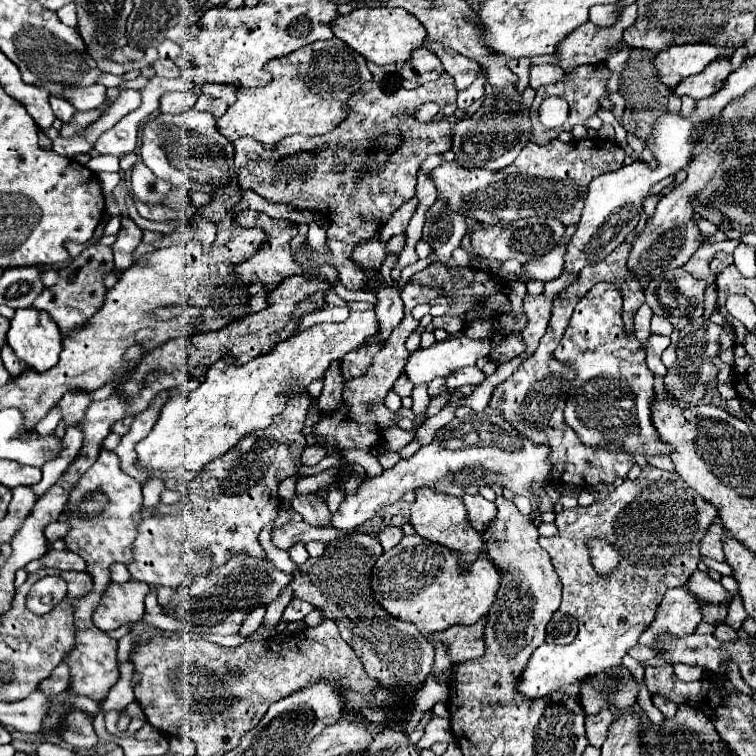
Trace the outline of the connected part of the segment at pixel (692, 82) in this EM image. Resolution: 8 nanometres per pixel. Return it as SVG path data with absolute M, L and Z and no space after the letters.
M718 57L710 63L710 67L706 67L706 71L702 71L702 75L694 75L678 83L678 87L674 87L674 93L690 95L692 99L704 99L710 97L714 91L718 91L718 87L722 87L728 75L730 75L730 57Z

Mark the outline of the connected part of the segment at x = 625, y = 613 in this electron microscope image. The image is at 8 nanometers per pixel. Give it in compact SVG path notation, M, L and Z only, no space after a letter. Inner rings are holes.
M646 465L638 479L624 479L620 487L616 487L606 501L592 503L588 507L564 509L556 515L558 535L540 537L538 543L550 553L554 569L562 581L562 603L560 611L570 613L578 619L578 635L570 645L542 645L530 657L530 665L526 665L526 675L522 679L520 691L526 697L542 697L550 695L554 687L562 687L574 683L576 679L584 679L588 675L598 675L622 663L622 657L630 647L638 643L638 635L654 621L654 611L662 601L662 595L674 587L686 584L690 576L697 570L700 557L700 541L706 535L708 527L718 519L718 509L702 499L676 471L662 471L652 465ZM604 539L616 547L620 553L620 563L616 571L608 577L600 577L590 561L588 541Z

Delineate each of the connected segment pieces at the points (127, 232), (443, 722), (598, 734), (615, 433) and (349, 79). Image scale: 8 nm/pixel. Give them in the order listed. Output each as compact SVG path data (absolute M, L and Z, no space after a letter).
M122 219L122 229L118 231L118 239L112 245L114 249L114 269L116 277L122 279L122 271L126 271L134 263L134 251L142 241L142 229L134 225L132 219Z
M434 717L428 723L426 731L424 731L424 737L418 741L418 749L426 749L436 741L444 741L444 743L452 743L454 741L454 735L450 731L450 719Z
M602 711L602 713L594 715L594 717L592 715L586 717L586 735L588 735L590 745L600 747L604 743L608 727L610 727L612 721L614 721L614 713L612 711Z
M598 283L598 285L592 287L592 289L580 299L580 303L576 305L576 309L574 309L574 313L572 313L572 317L570 317L570 325L566 327L566 333L564 333L560 345L558 345L556 351L554 351L554 355L556 355L560 361L570 361L570 363L574 365L574 369L576 369L576 379L572 381L572 389L570 389L568 399L566 399L564 419L566 419L566 423L580 435L582 443L586 443L586 445L592 445L592 447L594 447L594 445L610 447L612 451L626 451L626 453L630 453L630 455L634 455L634 453L640 453L640 455L666 455L666 453L670 453L670 447L666 447L666 445L658 439L658 433L654 431L654 425L650 423L650 399L654 399L654 391L652 391L654 375L652 375L652 371L646 367L646 353L642 351L640 343L638 343L636 339L626 339L626 335L624 335L624 331L622 331L622 325L624 325L624 323L622 323L622 291L620 291L620 287L614 287L614 283Z
M336 37L314 41L284 57L276 57L266 63L266 71L272 73L272 83L262 89L238 89L238 101L216 121L228 141L250 135L264 147L274 147L282 137L292 133L324 135L346 119L346 101L364 83L372 81L366 59Z

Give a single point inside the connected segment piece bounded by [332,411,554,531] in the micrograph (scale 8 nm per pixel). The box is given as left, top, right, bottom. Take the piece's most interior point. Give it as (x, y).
(496, 455)

